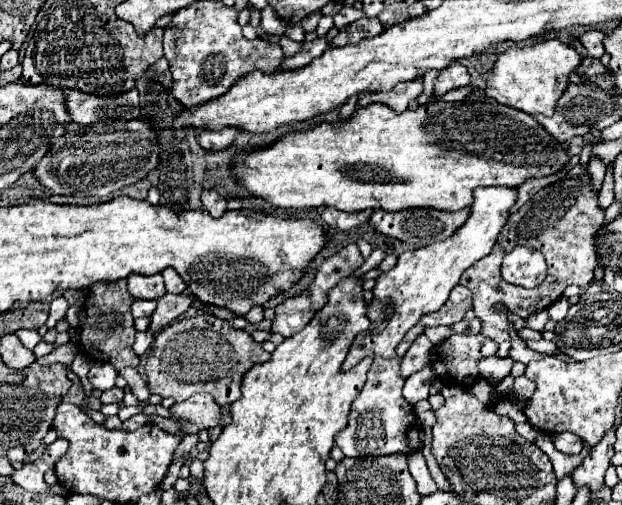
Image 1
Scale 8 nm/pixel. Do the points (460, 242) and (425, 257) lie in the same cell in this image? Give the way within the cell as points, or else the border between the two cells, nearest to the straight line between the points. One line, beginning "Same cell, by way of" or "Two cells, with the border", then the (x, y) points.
Same cell, by way of (442, 249)

